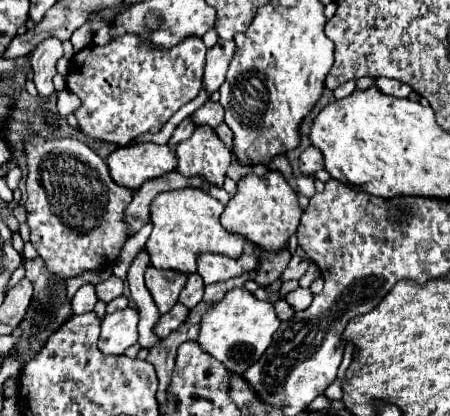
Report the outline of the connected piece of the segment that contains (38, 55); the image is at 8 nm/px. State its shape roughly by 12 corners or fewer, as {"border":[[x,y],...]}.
{"border":[[46,39],[32,53],[40,99],[54,93],[52,77],[62,41]]}

